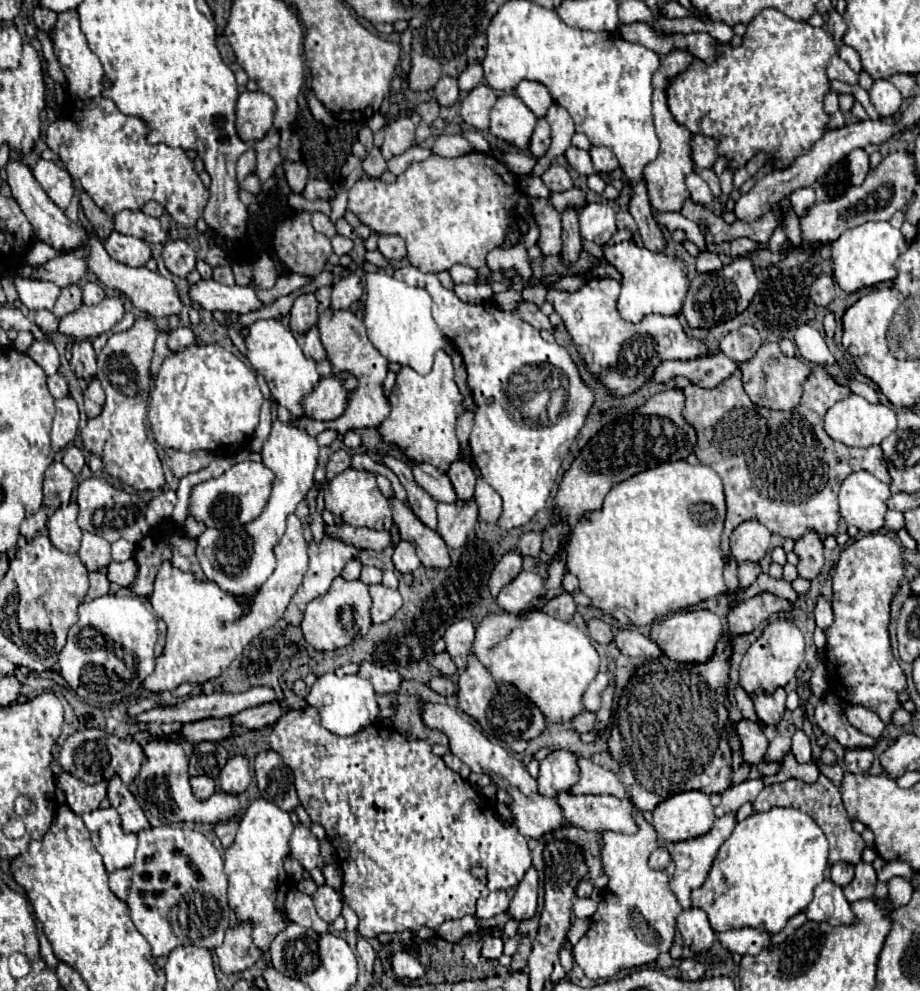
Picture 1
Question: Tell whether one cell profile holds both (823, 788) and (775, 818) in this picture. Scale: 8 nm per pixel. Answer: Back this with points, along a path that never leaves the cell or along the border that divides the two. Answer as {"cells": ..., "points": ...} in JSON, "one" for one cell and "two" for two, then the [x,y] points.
{"cells":"two","points":[[755,812],[766,812],[770,809],[773,809],[774,807],[791,808]]}

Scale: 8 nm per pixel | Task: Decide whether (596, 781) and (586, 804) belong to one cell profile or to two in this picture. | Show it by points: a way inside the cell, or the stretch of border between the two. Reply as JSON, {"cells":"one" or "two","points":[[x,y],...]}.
{"cells":"two","points":[[570,790],[570,793],[575,793],[576,795],[611,795],[612,797],[617,797],[623,800],[628,799]]}

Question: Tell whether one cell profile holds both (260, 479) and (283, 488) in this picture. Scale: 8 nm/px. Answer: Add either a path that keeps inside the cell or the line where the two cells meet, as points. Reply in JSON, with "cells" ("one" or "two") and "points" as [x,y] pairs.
{"cells":"two","points":[[233,527],[247,525],[250,521],[254,521],[254,519],[260,516],[260,513],[262,513],[267,505],[275,475],[261,462]]}

